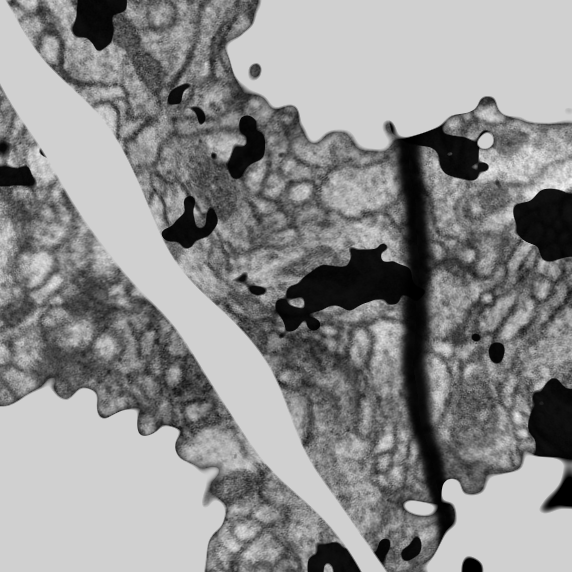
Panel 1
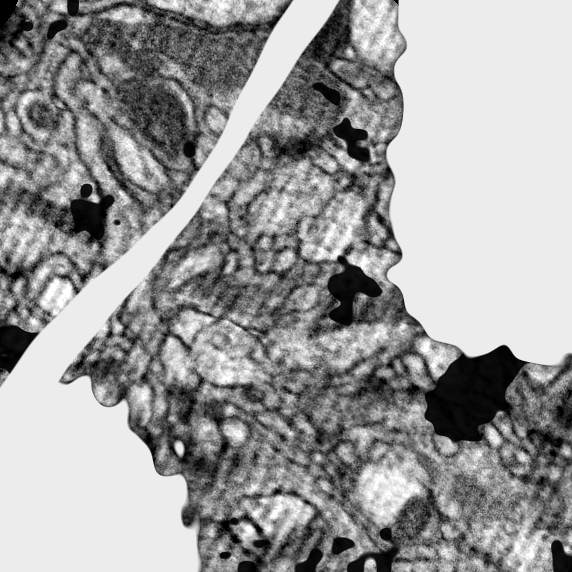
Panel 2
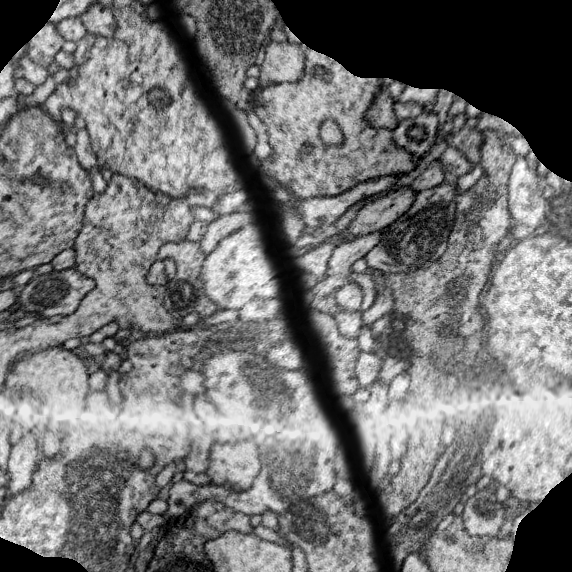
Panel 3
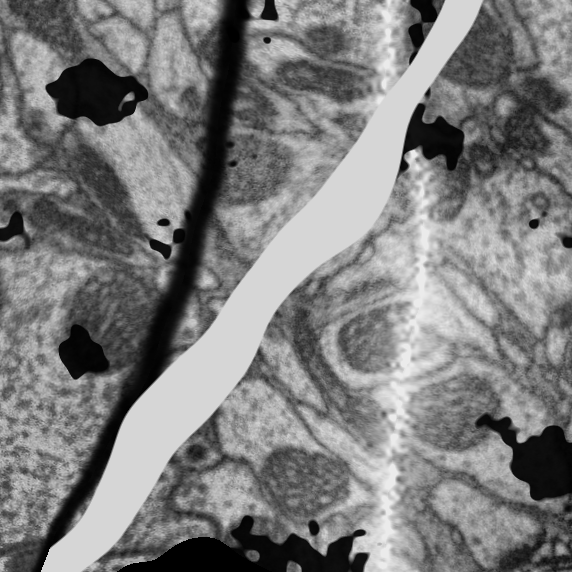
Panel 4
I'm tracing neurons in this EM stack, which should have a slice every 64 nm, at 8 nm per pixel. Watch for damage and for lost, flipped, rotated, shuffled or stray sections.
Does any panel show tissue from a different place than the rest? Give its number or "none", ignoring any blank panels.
4

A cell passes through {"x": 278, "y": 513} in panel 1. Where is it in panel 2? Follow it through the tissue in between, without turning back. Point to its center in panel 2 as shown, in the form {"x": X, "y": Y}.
{"x": 449, "y": 530}

